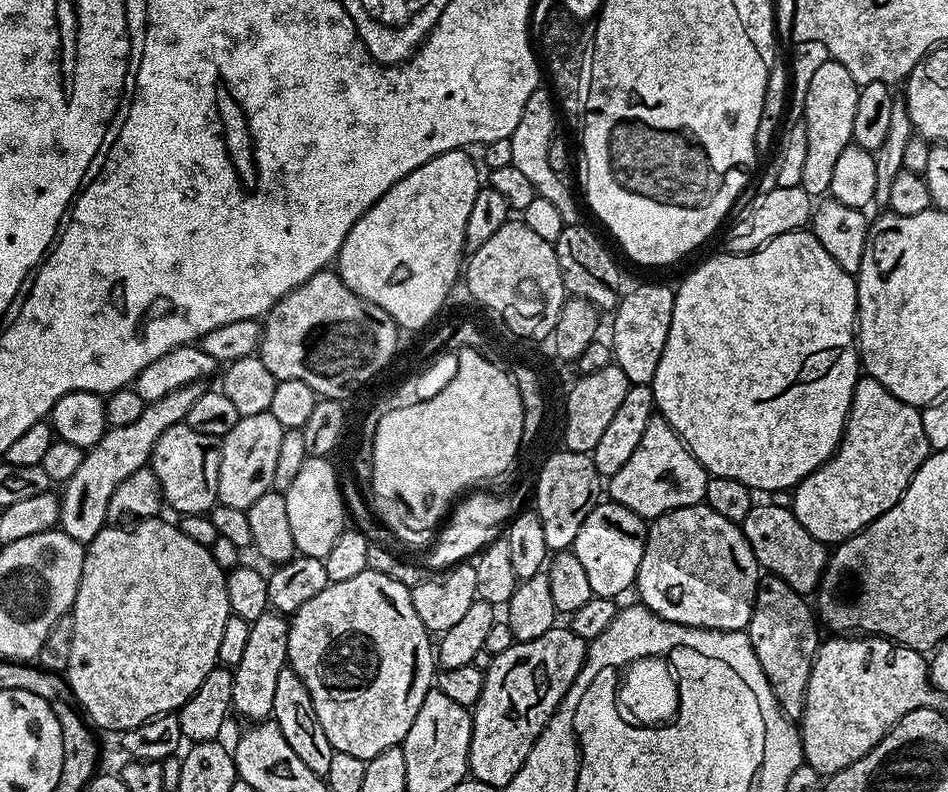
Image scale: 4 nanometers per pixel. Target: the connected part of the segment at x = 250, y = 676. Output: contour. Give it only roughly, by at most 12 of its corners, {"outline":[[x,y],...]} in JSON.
{"outline":[[289,619],[249,623],[233,667],[232,706],[250,722],[271,717],[287,667]]}

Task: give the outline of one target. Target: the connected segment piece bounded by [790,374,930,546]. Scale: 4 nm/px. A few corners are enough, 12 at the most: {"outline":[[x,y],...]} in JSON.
{"outline":[[861,375],[836,452],[790,507],[826,546],[902,498],[921,409]]}

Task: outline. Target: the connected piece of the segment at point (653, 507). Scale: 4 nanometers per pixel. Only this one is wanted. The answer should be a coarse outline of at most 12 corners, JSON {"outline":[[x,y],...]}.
{"outline":[[656,414],[607,481],[611,503],[655,518],[701,503],[709,479]]}

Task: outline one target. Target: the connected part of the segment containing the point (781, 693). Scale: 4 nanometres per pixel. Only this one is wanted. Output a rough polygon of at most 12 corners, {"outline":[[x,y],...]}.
{"outline":[[761,575],[746,629],[778,706],[803,714],[817,613]]}

